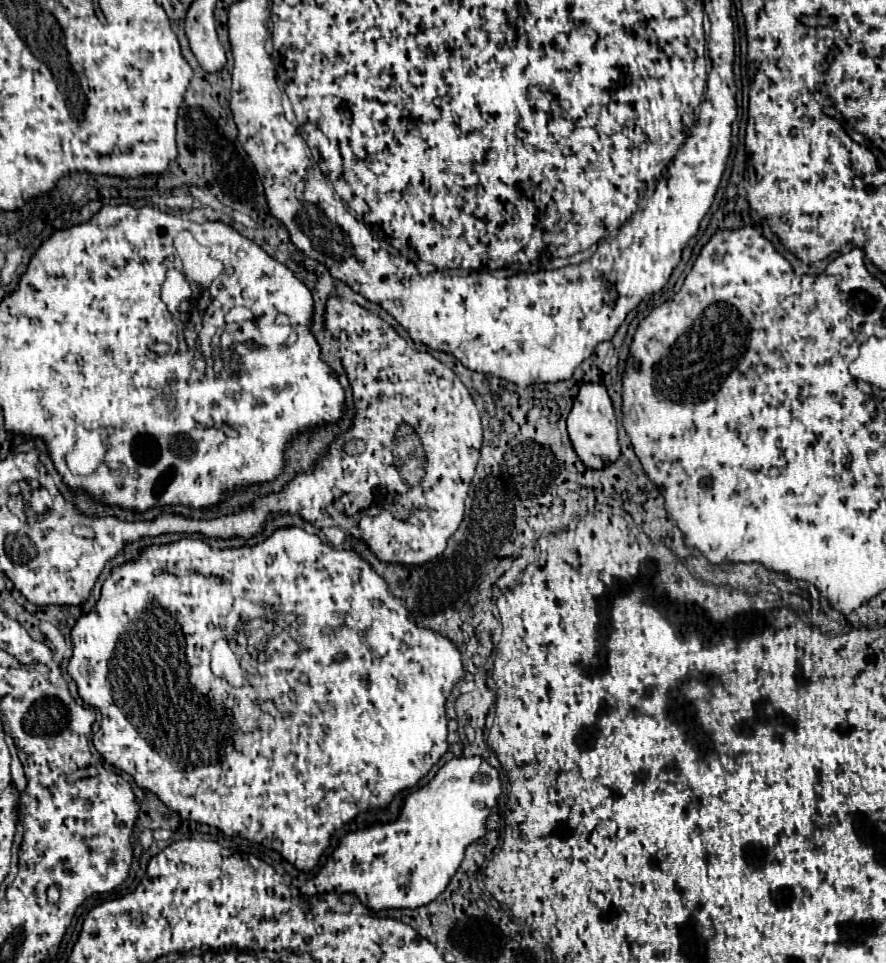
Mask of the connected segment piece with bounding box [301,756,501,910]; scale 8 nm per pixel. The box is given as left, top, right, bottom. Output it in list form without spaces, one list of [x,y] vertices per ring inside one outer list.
[[[453,758],[447,764],[439,768],[435,778],[411,792],[401,808],[401,814],[393,822],[379,822],[369,828],[359,828],[353,832],[347,832],[337,848],[333,850],[325,865],[323,865],[313,880],[307,880],[301,886],[301,892],[322,895],[323,893],[352,893],[359,896],[359,900],[373,910],[387,910],[387,908],[419,908],[429,902],[433,902],[445,888],[449,878],[457,872],[465,848],[479,840],[485,834],[485,820],[489,816],[491,808],[497,804],[497,798],[501,794],[501,782],[499,774],[493,766],[489,766],[483,758]]]

